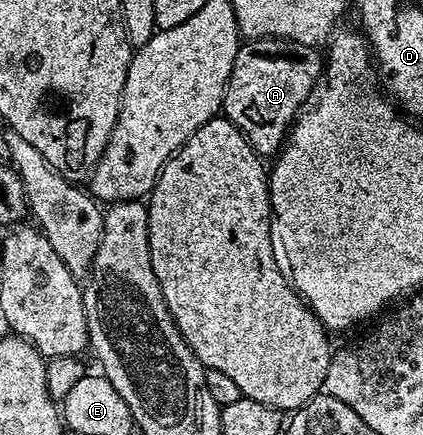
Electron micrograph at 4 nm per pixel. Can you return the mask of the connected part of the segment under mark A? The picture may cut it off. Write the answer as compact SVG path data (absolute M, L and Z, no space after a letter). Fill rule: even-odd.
M254 38L245 41L240 47L240 55L234 60L234 68L224 90L223 117L230 119L248 137L248 143L257 154L275 155L283 147L286 135L302 107L321 85L325 65L321 51L314 46L298 44L285 38ZM276 58L288 58L288 66L272 66Z

